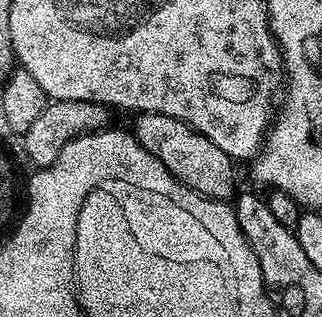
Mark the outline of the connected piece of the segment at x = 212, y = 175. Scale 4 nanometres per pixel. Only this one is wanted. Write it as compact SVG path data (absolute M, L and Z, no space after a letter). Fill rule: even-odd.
M135 113L133 118L132 133L140 148L148 148L148 152L152 152L152 156L156 156L156 160L160 160L160 164L164 164L168 172L172 172L177 182L181 182L189 190L203 194L206 198L226 200L235 193L235 163L227 154L220 152L220 148L216 148L216 144L212 144L208 136L184 124L184 120L176 120L176 116Z

